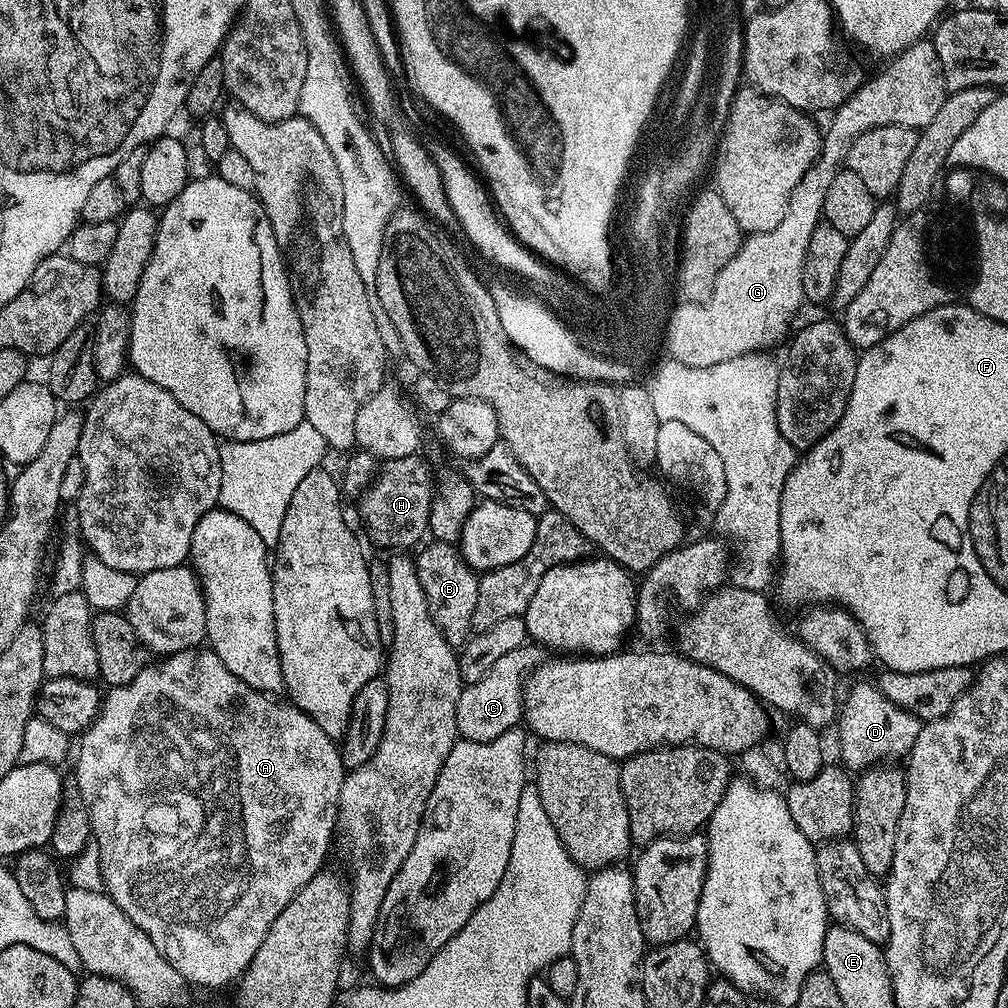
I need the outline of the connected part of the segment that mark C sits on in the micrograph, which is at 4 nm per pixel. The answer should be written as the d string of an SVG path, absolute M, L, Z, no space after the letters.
M525 642L518 650L510 650L506 658L498 658L492 669L478 682L461 687L456 711L456 731L463 739L486 742L517 727L524 715L524 681L546 659L546 652L535 642Z

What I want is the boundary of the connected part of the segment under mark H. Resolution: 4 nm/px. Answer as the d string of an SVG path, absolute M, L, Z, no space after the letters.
M414 455L383 461L371 484L358 497L360 520L369 538L380 548L412 550L425 539L434 495L434 472L432 476L427 462L420 459Z

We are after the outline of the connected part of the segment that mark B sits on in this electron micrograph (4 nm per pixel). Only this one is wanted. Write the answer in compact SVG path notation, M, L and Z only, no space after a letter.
M425 543L415 553L414 559L418 582L422 584L426 598L426 606L430 606L430 614L438 630L446 638L446 642L452 648L459 649L469 639L472 632L472 619L474 618L474 606L478 603L480 576L451 544Z

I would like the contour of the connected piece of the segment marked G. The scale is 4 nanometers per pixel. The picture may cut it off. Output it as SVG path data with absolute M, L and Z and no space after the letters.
M925 38L912 44L906 51L891 61L885 72L874 80L865 79L860 87L852 93L850 99L842 102L840 107L831 113L832 121L828 124L828 132L823 133L820 145L820 156L813 162L812 168L806 172L802 182L794 190L788 203L788 212L771 231L751 233L740 245L739 252L719 271L718 279L711 292L711 298L703 304L685 301L681 307L671 311L666 322L665 339L668 338L669 357L688 367L704 367L736 359L744 354L768 348L776 338L786 330L790 320L804 302L802 290L802 266L805 264L807 247L810 246L811 235L824 215L826 190L830 190L830 182L834 182L837 172L848 159L850 146L863 132L869 132L882 126L906 126L917 130L927 126L934 114L942 106L946 95L944 71L938 62L938 54L934 50L931 39Z

